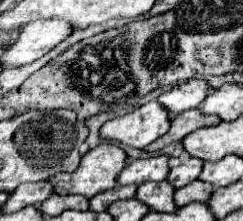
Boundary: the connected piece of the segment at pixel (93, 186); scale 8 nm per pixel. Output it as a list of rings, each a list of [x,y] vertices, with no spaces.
[[[103,141],[81,157],[81,163],[73,173],[57,173],[49,181],[53,183],[55,193],[79,193],[93,197],[101,191],[113,189],[117,185],[117,175],[125,169],[125,165],[127,153],[121,147]]]

